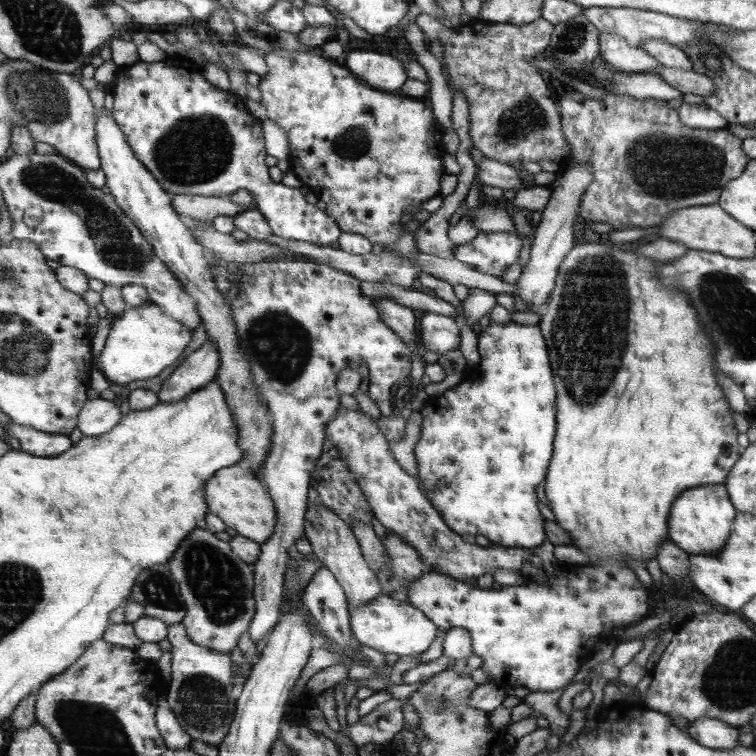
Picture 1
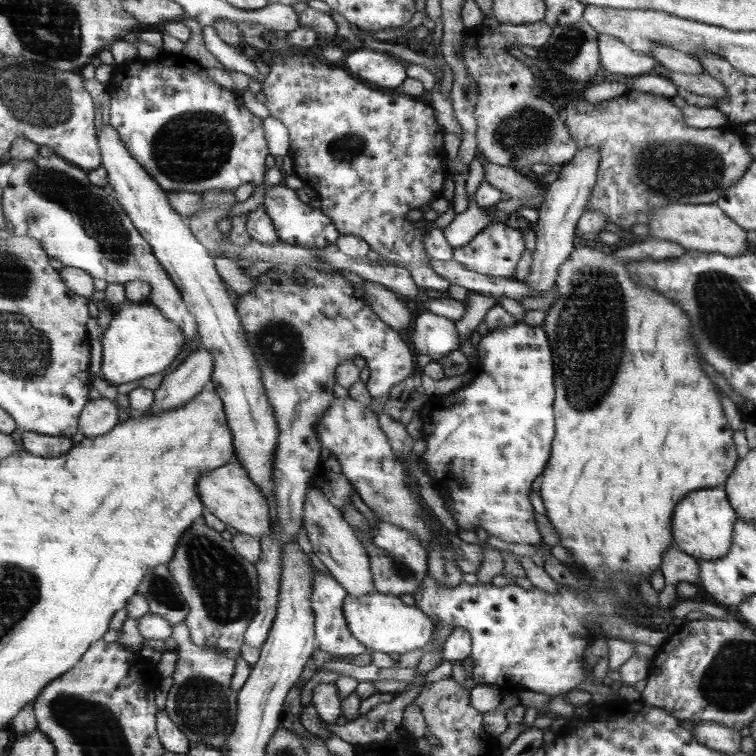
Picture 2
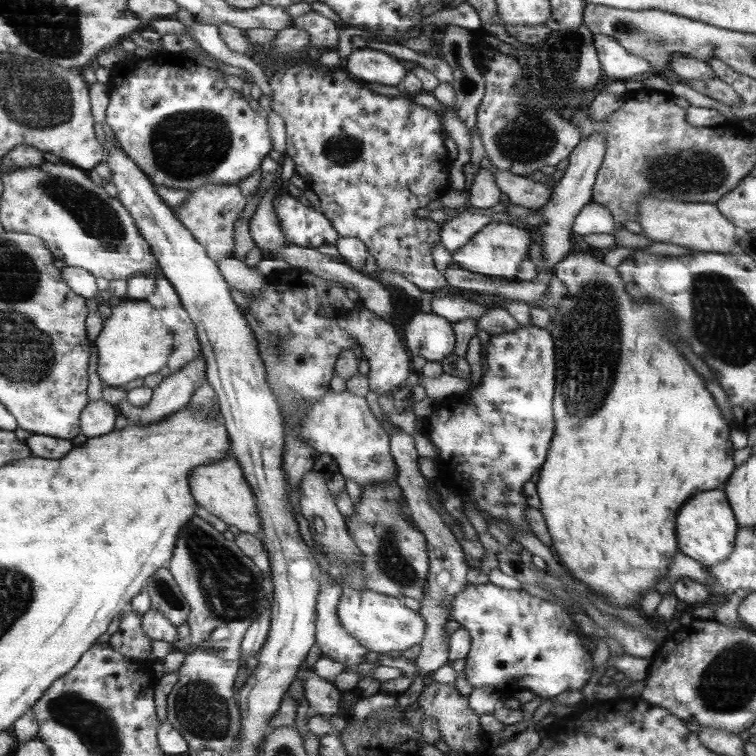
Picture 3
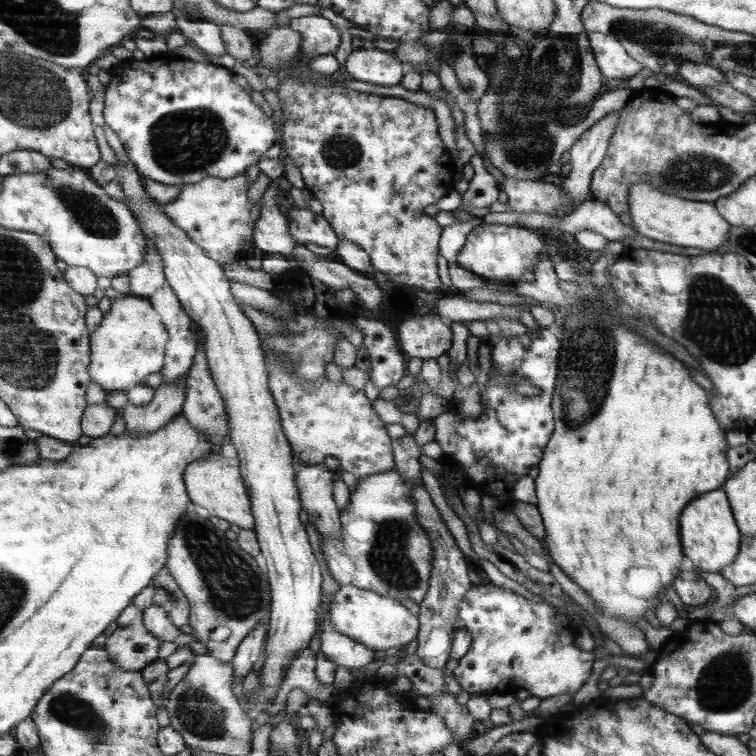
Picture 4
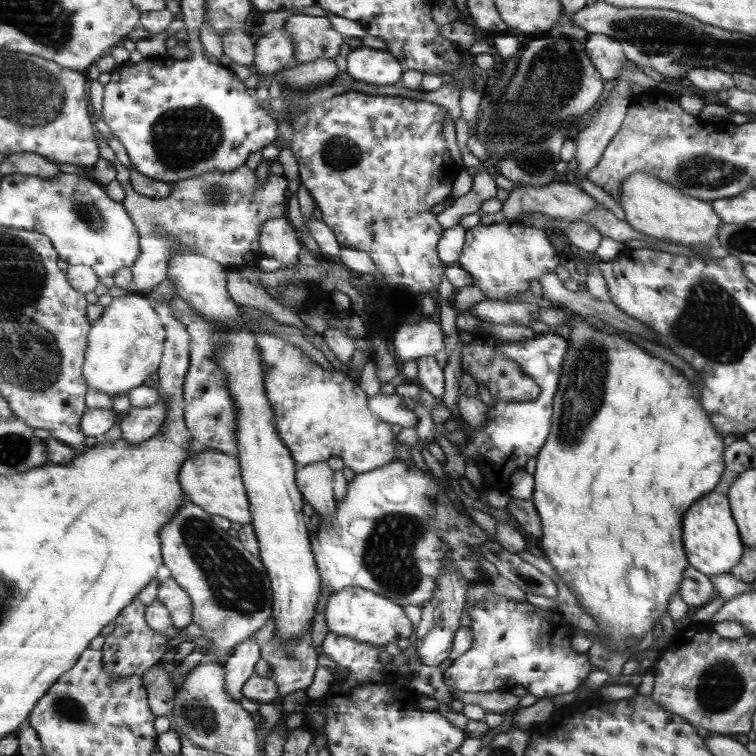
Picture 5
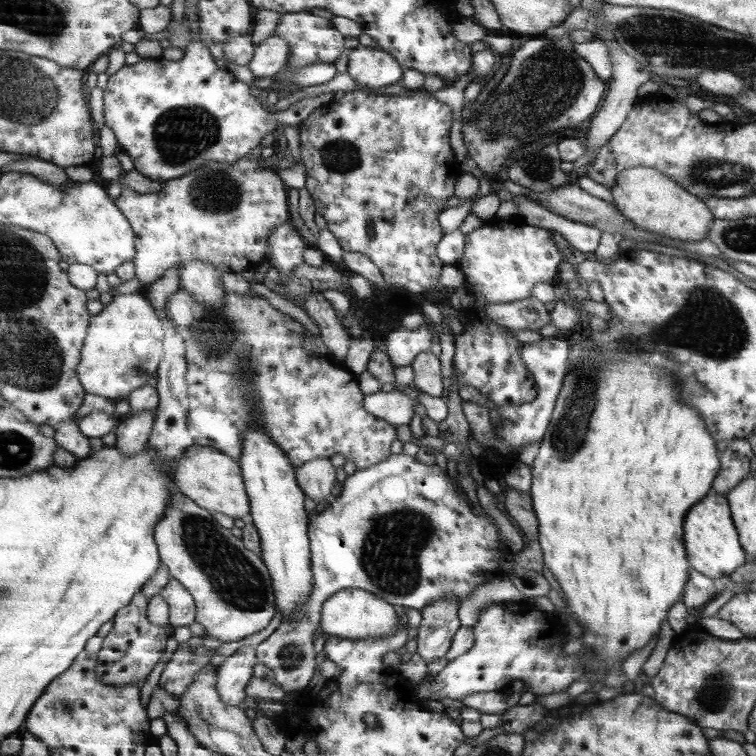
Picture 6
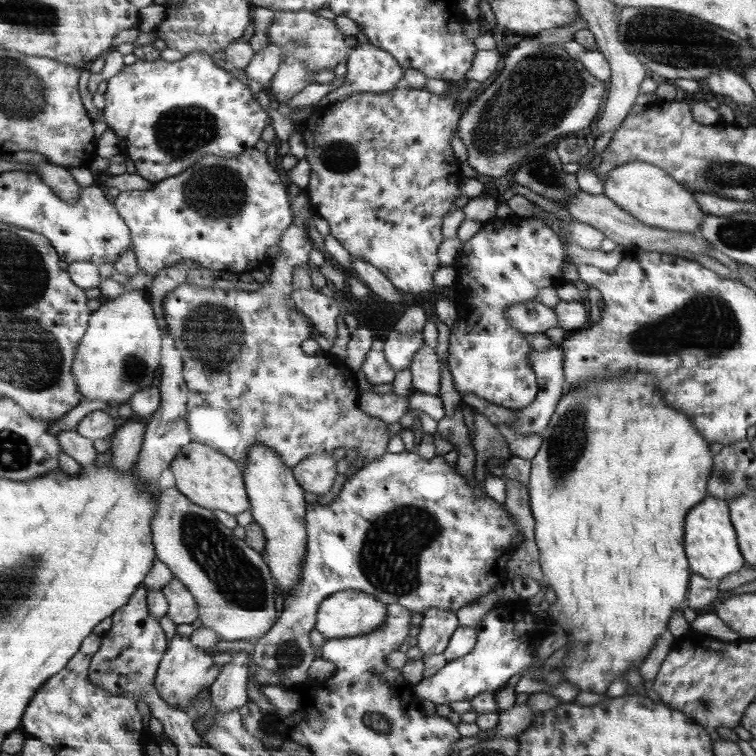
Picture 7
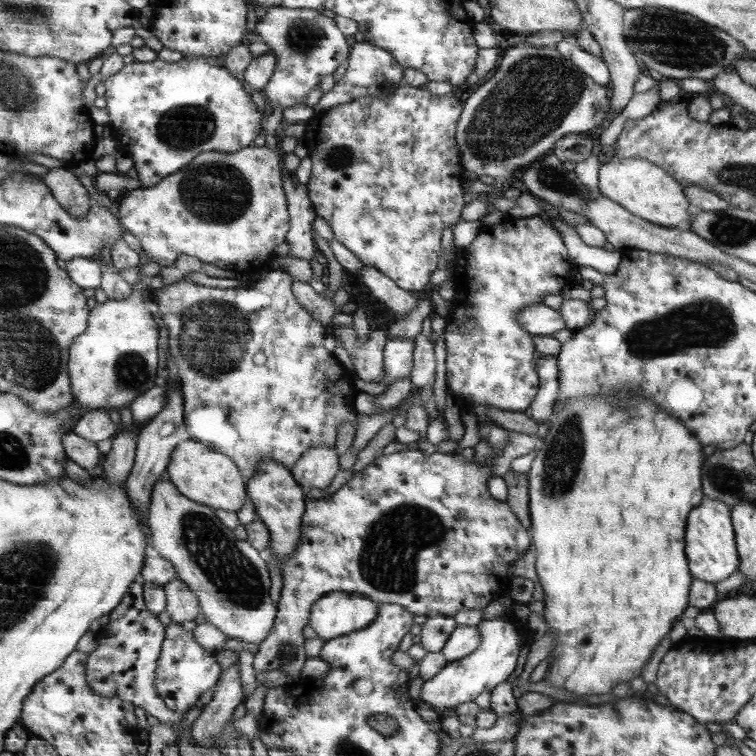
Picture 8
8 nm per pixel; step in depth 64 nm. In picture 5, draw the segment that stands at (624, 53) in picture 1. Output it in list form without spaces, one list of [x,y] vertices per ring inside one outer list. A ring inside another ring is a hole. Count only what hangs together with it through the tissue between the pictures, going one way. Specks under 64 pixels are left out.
[[[587,33],[583,51],[587,53],[601,78],[606,81],[615,79],[621,66],[625,64],[626,56],[622,53],[621,44],[604,34]]]

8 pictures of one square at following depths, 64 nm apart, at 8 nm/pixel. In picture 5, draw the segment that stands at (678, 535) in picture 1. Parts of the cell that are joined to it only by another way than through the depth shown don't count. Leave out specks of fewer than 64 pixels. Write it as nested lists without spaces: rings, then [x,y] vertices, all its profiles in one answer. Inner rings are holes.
[[[718,489],[708,492],[701,500],[697,500],[697,504],[688,508],[685,512],[683,540],[689,566],[707,577],[729,573],[741,562],[745,548],[736,521],[732,519],[731,506],[725,492]]]

